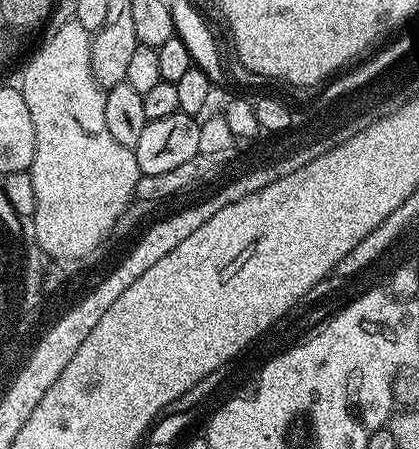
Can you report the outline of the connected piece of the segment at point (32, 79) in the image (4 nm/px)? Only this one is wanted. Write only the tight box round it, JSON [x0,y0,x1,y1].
[22,19,142,253]

